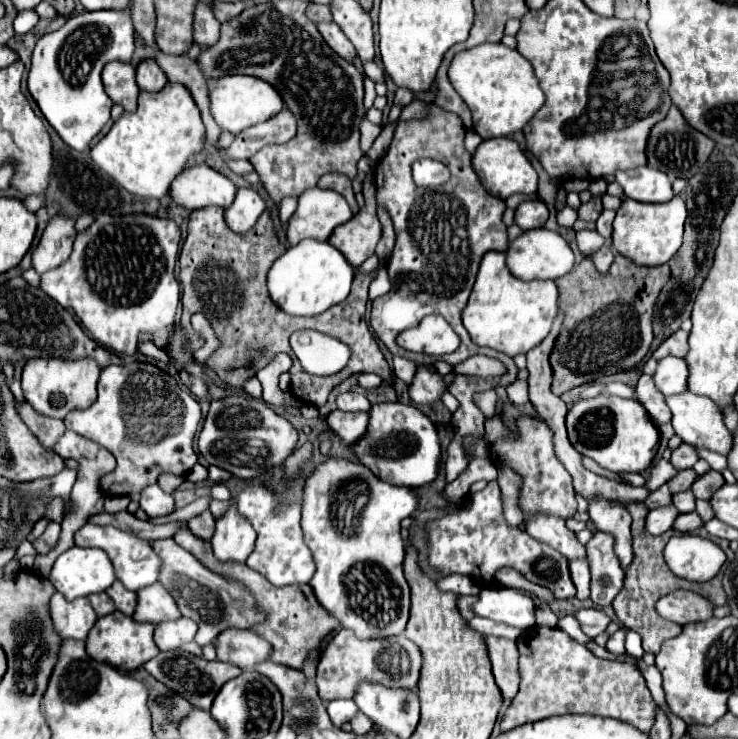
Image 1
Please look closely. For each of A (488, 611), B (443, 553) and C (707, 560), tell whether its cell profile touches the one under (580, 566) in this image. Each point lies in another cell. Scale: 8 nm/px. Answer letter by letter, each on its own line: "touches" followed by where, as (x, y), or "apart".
A: apart
B: touches (571, 579)
C: apart

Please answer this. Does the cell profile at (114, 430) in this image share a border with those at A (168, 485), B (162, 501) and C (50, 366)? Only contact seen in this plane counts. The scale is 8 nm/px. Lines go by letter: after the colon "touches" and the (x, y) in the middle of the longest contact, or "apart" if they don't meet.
A: touches (171, 472)
B: touches (147, 485)
C: touches (92, 402)

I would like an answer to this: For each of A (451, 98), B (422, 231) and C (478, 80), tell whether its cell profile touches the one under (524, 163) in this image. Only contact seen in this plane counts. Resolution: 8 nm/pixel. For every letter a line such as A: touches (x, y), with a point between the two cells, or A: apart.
A: apart
B: touches (481, 182)
C: touches (497, 137)

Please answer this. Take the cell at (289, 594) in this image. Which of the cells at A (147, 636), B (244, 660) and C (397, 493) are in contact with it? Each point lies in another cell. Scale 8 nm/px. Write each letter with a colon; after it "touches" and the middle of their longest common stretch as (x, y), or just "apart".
A: apart
B: touches (266, 641)
C: touches (325, 608)

